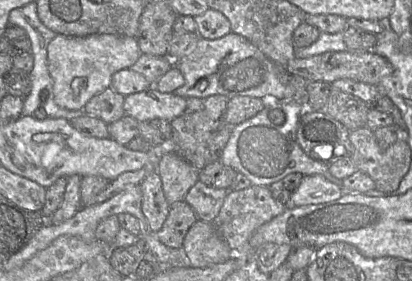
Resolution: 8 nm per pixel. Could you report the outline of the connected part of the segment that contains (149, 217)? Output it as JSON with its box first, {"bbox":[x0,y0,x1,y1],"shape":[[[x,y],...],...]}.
{"bbox":[141,172,170,233],"shape":[[[158,172],[149,174],[141,183],[142,211],[153,233],[158,232],[170,210]]]}

